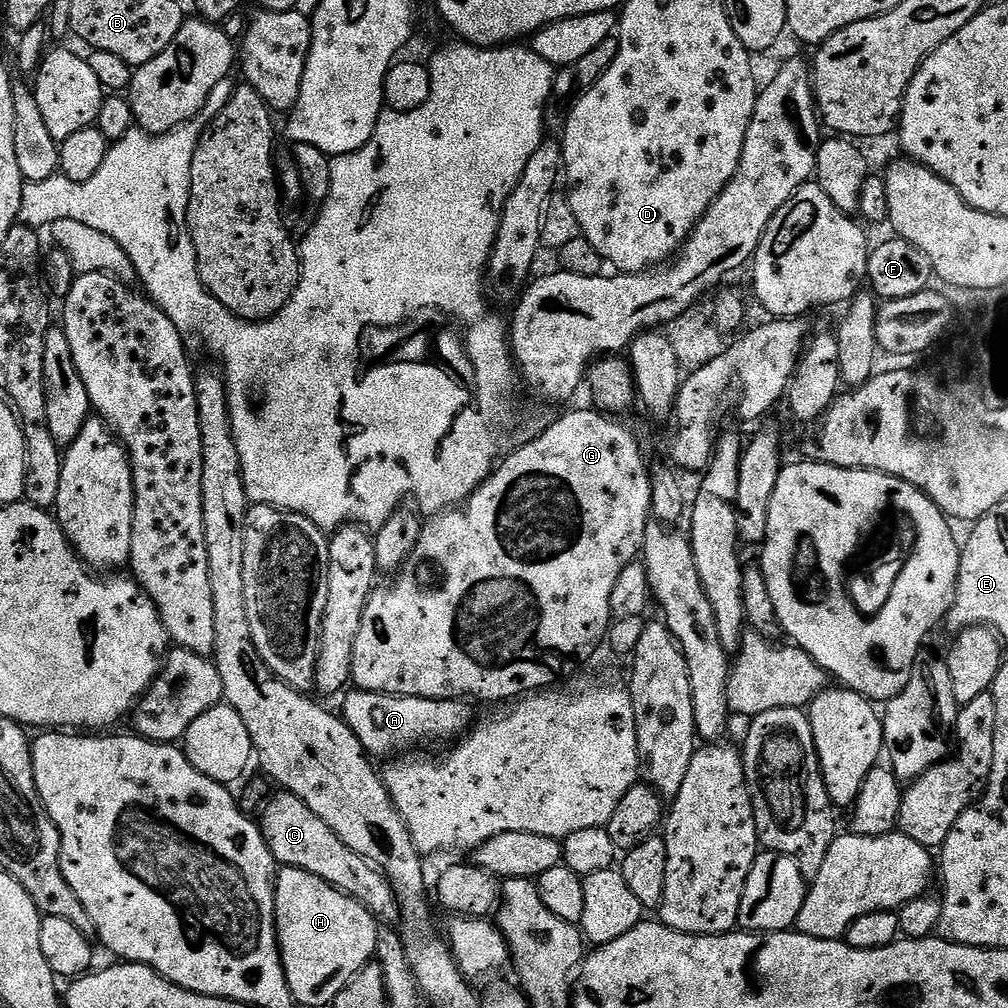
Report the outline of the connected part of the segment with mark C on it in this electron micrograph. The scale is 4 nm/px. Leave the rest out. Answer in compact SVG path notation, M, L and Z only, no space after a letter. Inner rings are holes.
M280 790L277 793L262 808L264 841L270 846L277 865L306 870L366 906L381 921L399 921L400 907L396 905L396 895L384 873L366 858L354 854L354 850L350 850L350 846L346 846L346 842L342 842L342 838L338 838L338 834L334 834L334 830L330 830L322 818L318 818L318 814L314 814L314 810L302 802L302 798L293 792Z

